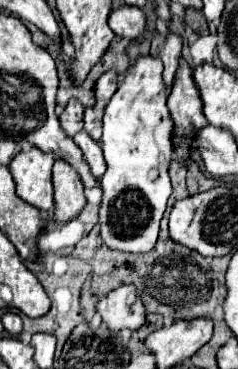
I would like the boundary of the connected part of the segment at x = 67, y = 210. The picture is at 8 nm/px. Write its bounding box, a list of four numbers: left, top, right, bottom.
[53,159,87,223]

